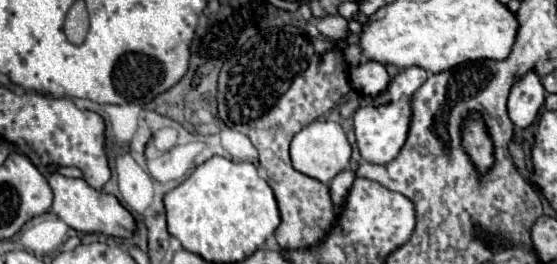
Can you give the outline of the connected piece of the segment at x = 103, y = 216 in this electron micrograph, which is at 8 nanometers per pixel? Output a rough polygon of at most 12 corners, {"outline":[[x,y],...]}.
{"outline":[[52,174],[52,212],[70,228],[132,238],[134,216],[82,178]]}

